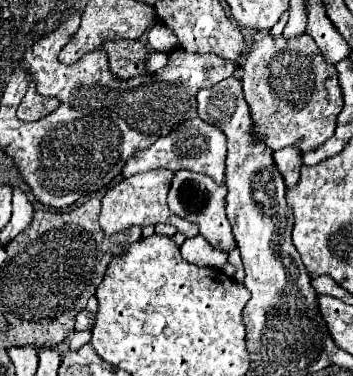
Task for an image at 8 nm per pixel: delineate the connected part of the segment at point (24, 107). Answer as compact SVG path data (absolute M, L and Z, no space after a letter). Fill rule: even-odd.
M30 86L26 96L22 98L20 106L18 106L18 118L24 120L24 122L34 122L34 120L40 120L44 118L46 114L50 114L52 110L58 108L58 98L44 98L44 96L38 96L36 88Z

